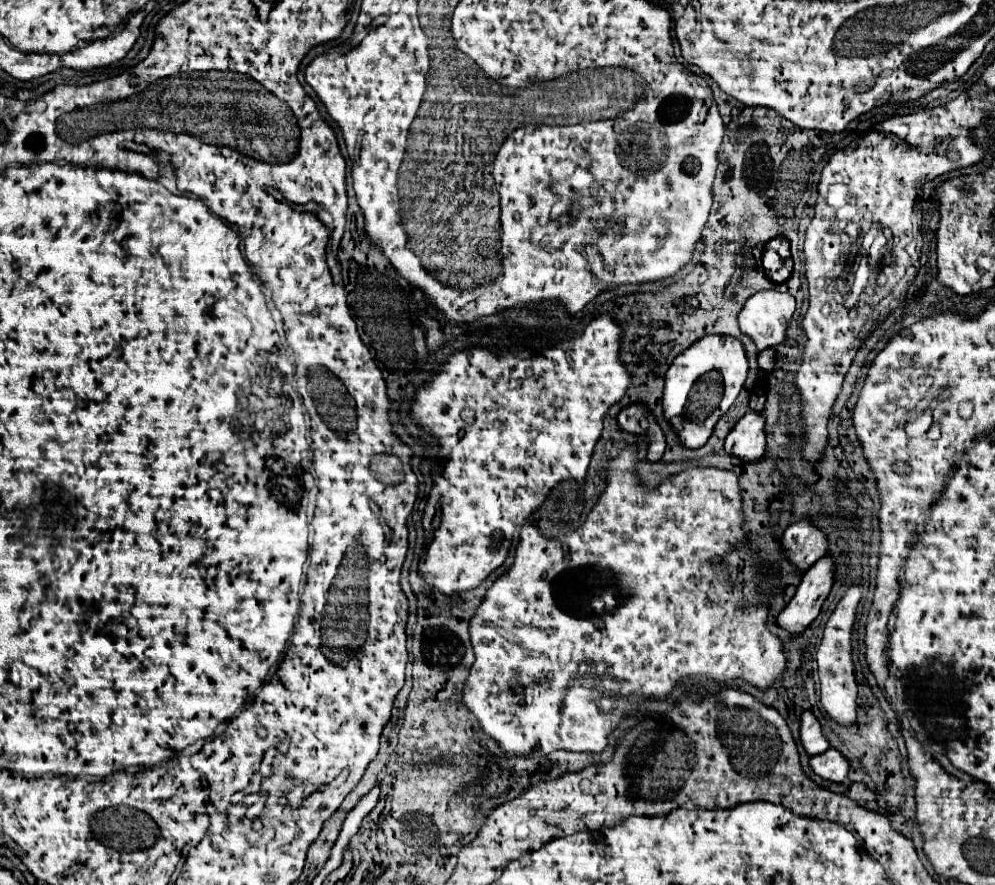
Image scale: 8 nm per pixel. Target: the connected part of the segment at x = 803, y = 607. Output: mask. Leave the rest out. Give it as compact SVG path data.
M833 557L817 559L801 577L795 597L781 611L777 623L789 633L797 635L819 615L823 601L827 599L835 581L835 561Z

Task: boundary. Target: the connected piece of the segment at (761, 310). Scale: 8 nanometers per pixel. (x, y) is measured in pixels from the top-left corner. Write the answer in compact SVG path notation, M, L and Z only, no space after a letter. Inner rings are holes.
M777 289L751 295L739 313L739 327L749 333L757 349L775 347L785 341L789 319L795 313L795 297Z

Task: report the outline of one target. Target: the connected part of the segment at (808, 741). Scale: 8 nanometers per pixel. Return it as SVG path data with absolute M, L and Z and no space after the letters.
M805 711L801 717L801 741L809 755L819 755L829 749L829 741L825 739L821 723L813 715L813 711Z

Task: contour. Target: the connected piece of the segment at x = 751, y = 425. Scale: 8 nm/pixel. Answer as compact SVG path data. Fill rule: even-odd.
M749 411L743 415L731 433L725 439L725 451L737 457L745 457L745 461L757 461L763 457L767 449L767 433L765 433L765 417L761 413Z

